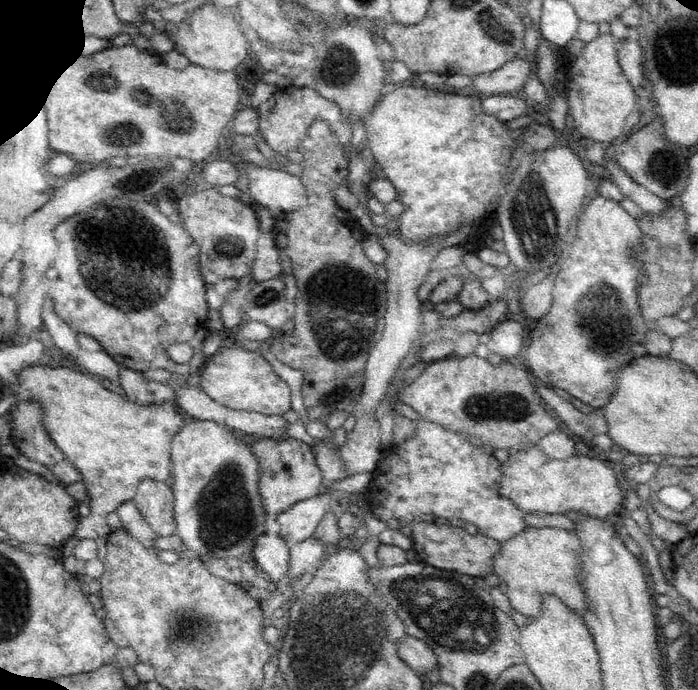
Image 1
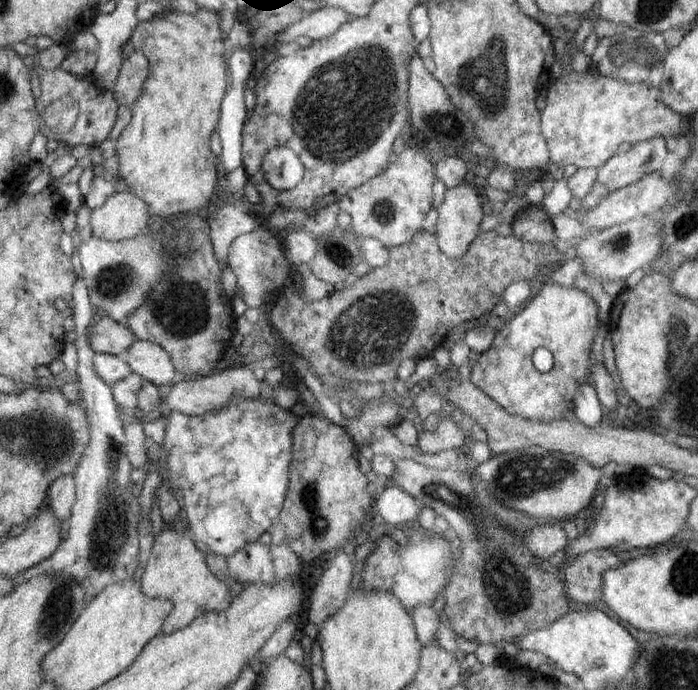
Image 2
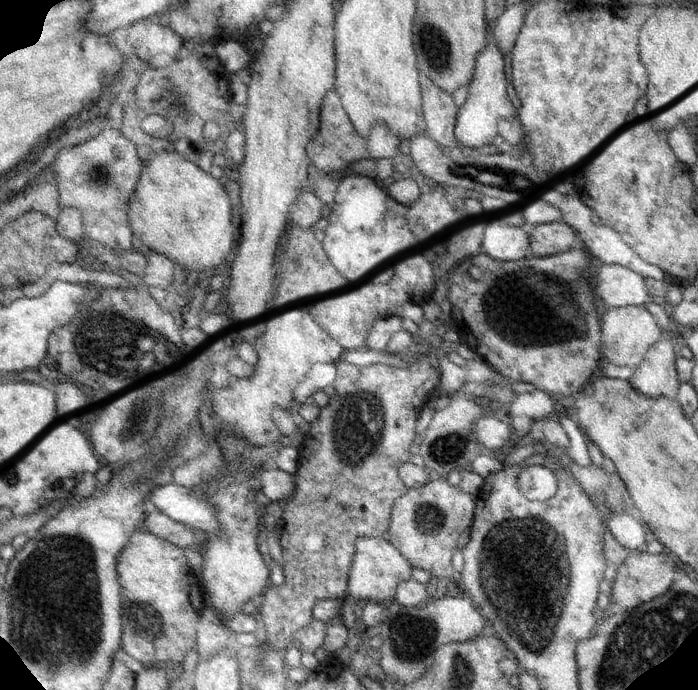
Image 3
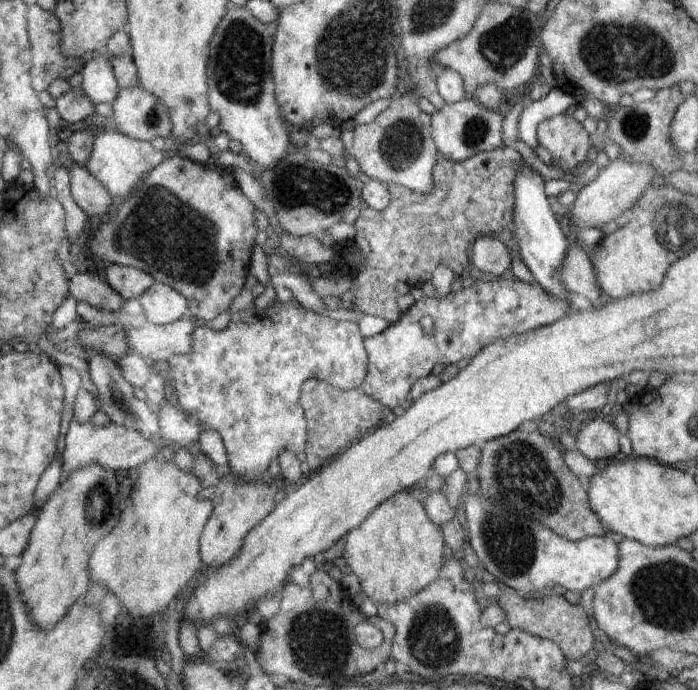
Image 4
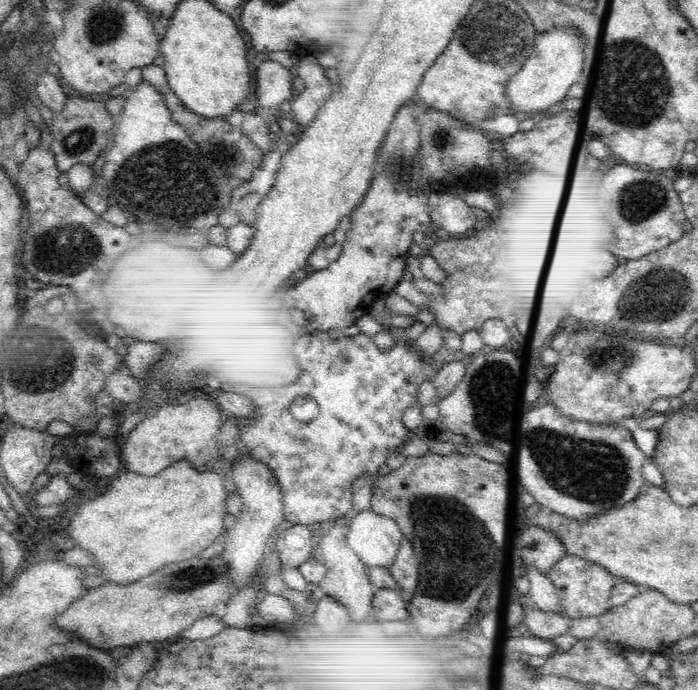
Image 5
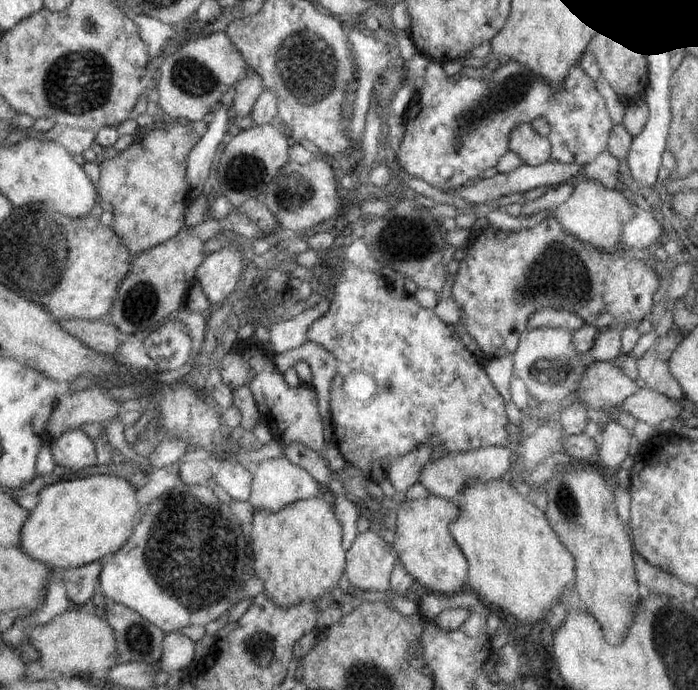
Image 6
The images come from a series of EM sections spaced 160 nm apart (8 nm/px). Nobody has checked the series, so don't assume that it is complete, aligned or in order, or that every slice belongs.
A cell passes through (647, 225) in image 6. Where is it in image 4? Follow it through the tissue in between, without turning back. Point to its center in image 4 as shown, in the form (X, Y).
(91, 197)

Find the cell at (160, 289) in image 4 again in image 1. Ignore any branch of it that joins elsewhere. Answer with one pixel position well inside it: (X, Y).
(300, 521)

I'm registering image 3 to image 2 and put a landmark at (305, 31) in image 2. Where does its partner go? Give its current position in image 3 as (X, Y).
(603, 601)

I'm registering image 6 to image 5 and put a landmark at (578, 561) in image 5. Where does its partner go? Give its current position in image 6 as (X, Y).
(555, 130)

